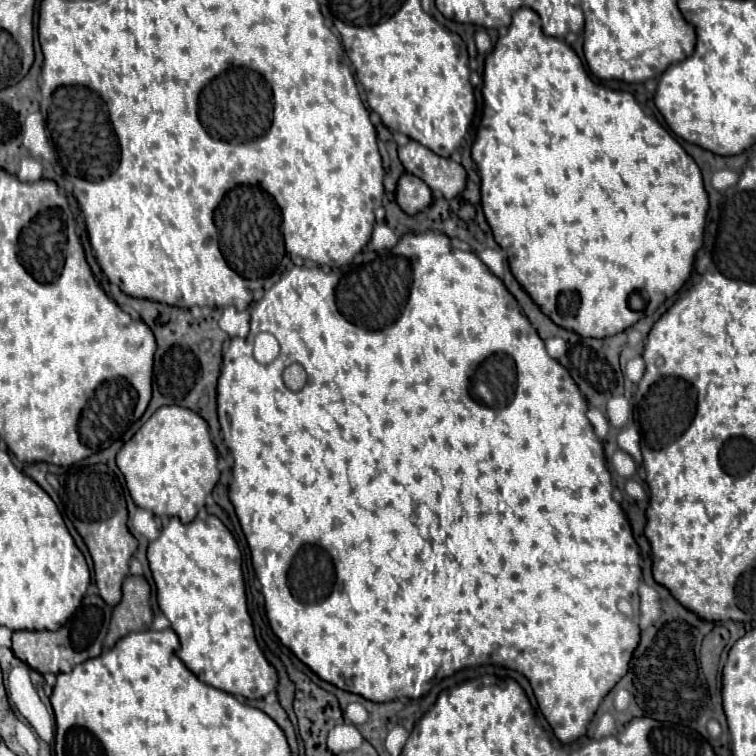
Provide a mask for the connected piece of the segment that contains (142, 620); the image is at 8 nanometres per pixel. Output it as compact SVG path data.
M128 576L122 586L122 600L114 608L104 648L110 650L114 644L130 632L144 632L152 626L150 608L150 586L142 576Z

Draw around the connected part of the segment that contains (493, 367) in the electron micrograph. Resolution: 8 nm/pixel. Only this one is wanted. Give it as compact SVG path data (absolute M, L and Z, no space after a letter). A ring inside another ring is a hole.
M426 232L426 234L406 234L402 238L400 244L396 244L392 250L386 252L372 252L368 256L362 256L362 290L358 288L360 278L356 274L356 282L352 282L350 286L346 284L344 288L344 274L340 272L330 272L326 274L322 268L318 266L294 266L288 274L284 274L270 290L266 290L264 298L260 302L256 302L256 306L250 312L250 330L254 336L254 332L270 332L276 334L276 340L280 342L280 354L278 358L264 366L254 362L252 358L252 338L232 338L228 348L224 350L224 364L222 364L222 372L218 378L218 422L220 422L220 430L224 436L224 442L228 446L228 450L234 456L234 466L232 466L232 482L230 482L230 502L236 510L236 516L240 520L242 532L246 536L246 542L250 546L250 554L252 554L252 566L254 572L262 584L262 594L264 594L264 608L266 608L266 616L270 622L272 632L278 636L278 640L290 650L294 652L294 656L306 664L316 676L320 676L324 682L334 684L340 690L364 696L366 700L372 702L392 702L398 698L422 698L430 692L432 684L452 676L454 672L462 670L462 668L474 668L474 666L482 666L482 664L496 664L496 666L504 666L510 670L516 670L520 674L524 674L528 678L528 682L532 684L534 696L538 700L540 712L544 714L544 718L548 720L554 736L562 742L574 742L578 740L584 732L588 722L592 720L594 712L598 710L598 704L602 702L602 698L614 688L614 684L628 672L628 662L632 658L634 648L638 646L640 640L640 630L638 630L638 584L640 584L640 552L638 552L638 544L632 536L630 524L622 514L620 504L612 498L612 478L610 472L606 470L606 460L604 460L604 450L602 450L602 442L596 438L596 434L592 432L592 426L586 418L586 410L588 410L588 402L586 398L580 394L578 386L574 384L574 380L570 378L570 374L554 360L548 356L544 342L540 340L536 328L528 322L528 318L520 312L516 300L510 296L510 292L504 288L502 280L498 280L496 276L492 276L486 268L484 262L480 262L480 258L472 252L464 252L464 250L456 250L450 244L450 238L444 234L436 234L436 232ZM290 364L302 364L306 374L308 374L308 382L302 390L292 392L284 386L282 382L282 370ZM624 598L632 604L634 608L634 620L628 620L626 616L622 616L616 608L616 602Z

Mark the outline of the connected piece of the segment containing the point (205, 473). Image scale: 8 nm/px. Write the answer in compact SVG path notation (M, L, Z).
M180 406L158 408L120 448L116 464L138 508L154 516L176 516L184 524L194 520L220 478L218 454L210 442L208 424L196 412Z

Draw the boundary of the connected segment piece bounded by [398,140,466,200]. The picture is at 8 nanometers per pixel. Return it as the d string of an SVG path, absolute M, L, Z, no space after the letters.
M414 140L398 148L398 156L408 174L420 176L432 192L440 192L448 200L458 196L466 186L466 172L458 162L436 156L432 150Z

